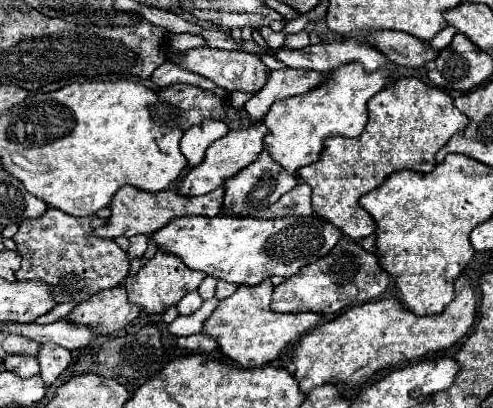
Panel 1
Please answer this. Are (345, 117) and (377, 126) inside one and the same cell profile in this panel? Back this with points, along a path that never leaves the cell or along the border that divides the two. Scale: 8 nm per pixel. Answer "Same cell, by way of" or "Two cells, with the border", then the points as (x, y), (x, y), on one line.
Two cells, with the border (296, 176), (299, 168), (317, 162), (321, 157), (326, 141), (360, 136), (368, 122), (368, 101), (377, 92), (386, 88), (390, 82)

